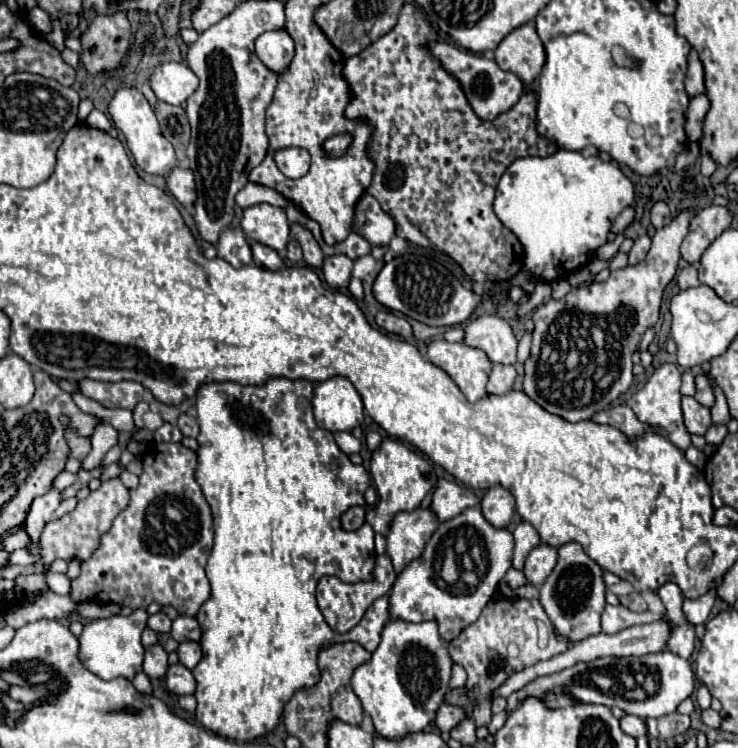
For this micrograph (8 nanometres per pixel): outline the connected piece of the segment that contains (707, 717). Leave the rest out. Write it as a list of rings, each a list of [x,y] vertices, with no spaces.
[[[707,708],[707,710],[701,712],[701,720],[703,720],[703,724],[709,726],[709,728],[719,728],[719,726],[721,726],[721,716],[719,716],[719,712],[715,712],[715,710],[711,710],[711,708]]]

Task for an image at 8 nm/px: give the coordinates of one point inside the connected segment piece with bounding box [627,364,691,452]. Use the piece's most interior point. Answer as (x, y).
(659, 402)

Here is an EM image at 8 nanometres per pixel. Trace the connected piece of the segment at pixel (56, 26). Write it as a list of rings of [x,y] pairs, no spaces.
[[[60,20],[53,21],[53,30],[49,33],[49,36],[46,36],[46,40],[51,42],[51,45],[55,46],[60,52],[64,50],[64,31],[61,27]]]

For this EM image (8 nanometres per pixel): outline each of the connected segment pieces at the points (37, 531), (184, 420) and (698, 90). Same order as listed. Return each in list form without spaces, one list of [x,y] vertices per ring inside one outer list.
[[[49,490],[47,494],[43,496],[37,496],[31,504],[31,512],[27,516],[27,522],[25,522],[25,530],[29,532],[29,536],[37,542],[37,538],[41,536],[41,530],[47,522],[53,520],[53,512],[57,510],[61,498],[59,498],[59,492],[57,490]]]
[[[181,414],[181,416],[177,418],[177,426],[179,426],[179,430],[183,432],[183,436],[197,438],[197,434],[199,434],[199,424],[197,424],[197,420],[195,420],[193,416],[189,416],[189,414]]]
[[[691,50],[691,52],[689,52],[689,72],[687,72],[685,88],[687,88],[687,94],[689,94],[691,98],[705,92],[703,64],[701,64],[701,60],[699,60],[699,56],[697,56],[697,50]]]

